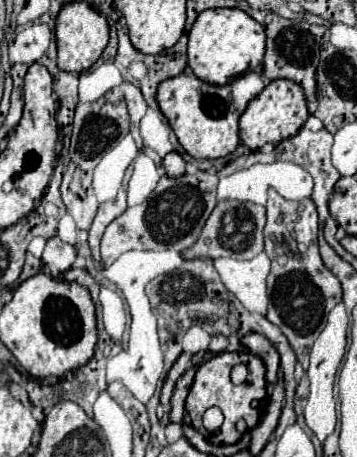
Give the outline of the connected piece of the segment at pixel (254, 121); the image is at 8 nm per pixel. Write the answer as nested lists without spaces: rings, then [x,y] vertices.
[[[292,80],[270,82],[240,116],[240,140],[250,150],[260,150],[264,144],[280,144],[284,138],[292,138],[308,120],[308,106],[302,86]]]

